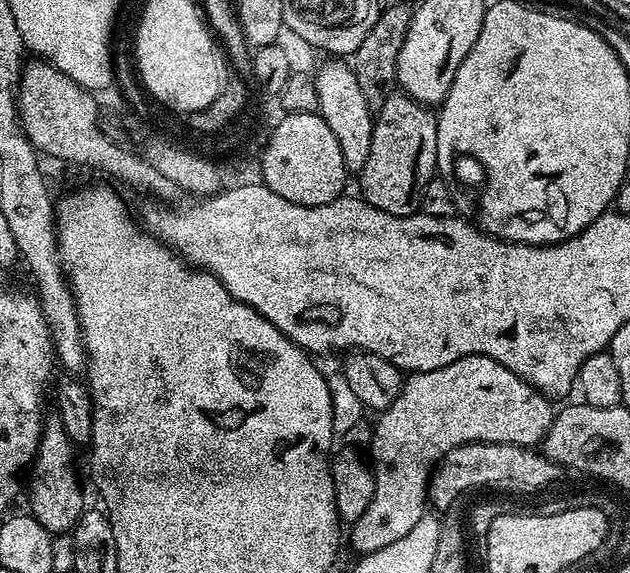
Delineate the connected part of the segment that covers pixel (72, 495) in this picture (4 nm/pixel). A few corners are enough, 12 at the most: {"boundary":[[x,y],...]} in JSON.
{"boundary":[[48,422],[29,467],[29,514],[52,536],[85,510],[76,445]]}

